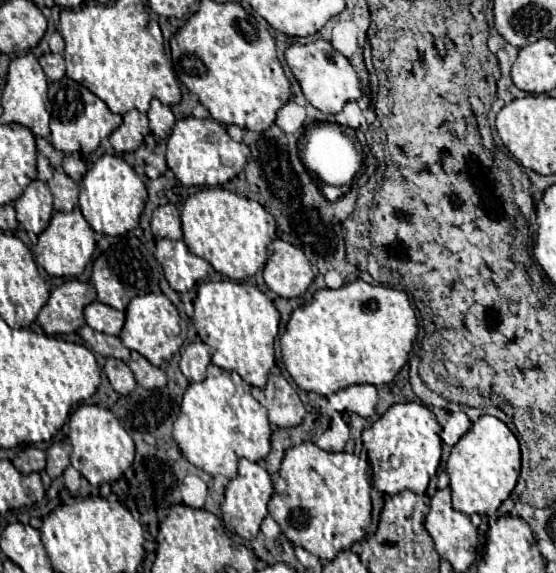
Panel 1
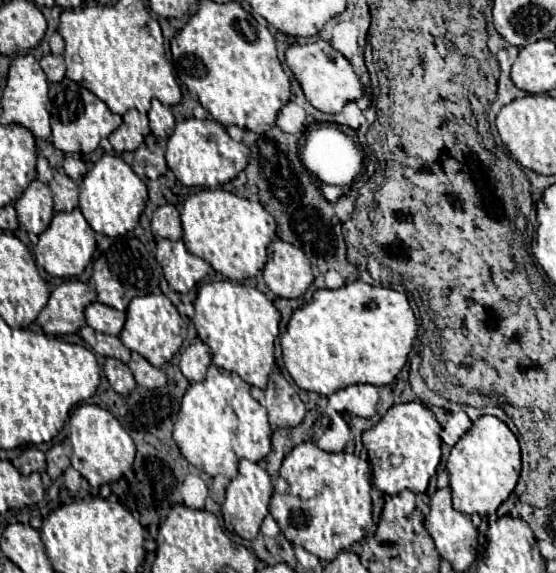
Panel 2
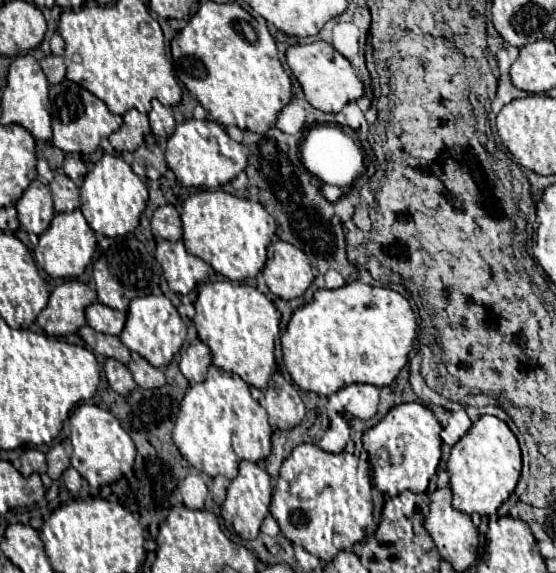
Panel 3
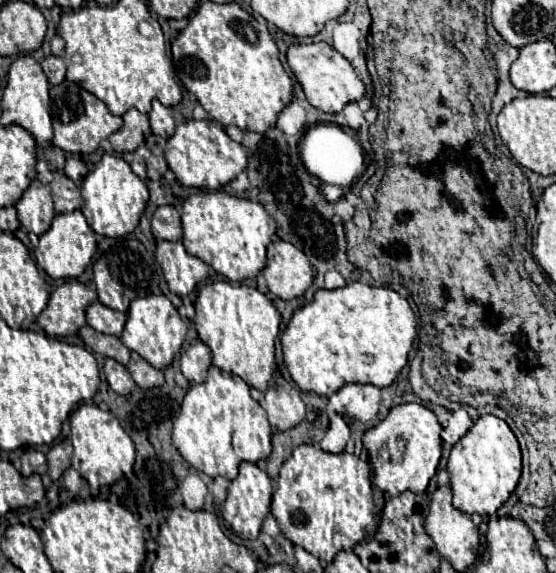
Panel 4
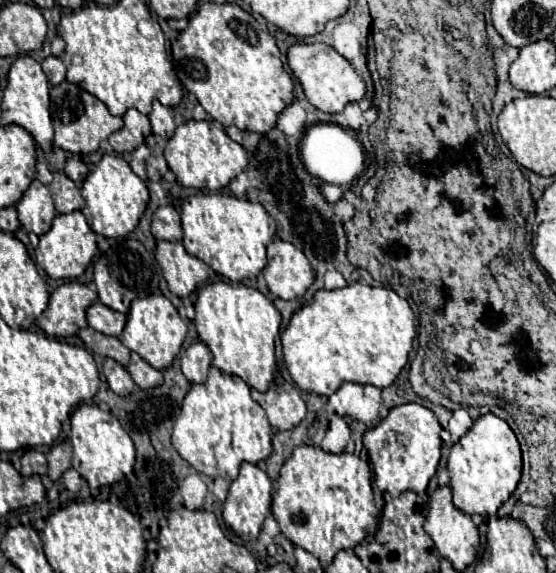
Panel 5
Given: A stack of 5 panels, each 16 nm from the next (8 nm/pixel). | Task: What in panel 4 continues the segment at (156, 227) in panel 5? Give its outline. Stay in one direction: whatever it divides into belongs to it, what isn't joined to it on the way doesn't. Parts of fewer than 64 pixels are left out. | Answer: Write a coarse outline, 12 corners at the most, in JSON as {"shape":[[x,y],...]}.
{"shape":[[160,206],[152,216],[158,240],[182,240],[180,214]]}

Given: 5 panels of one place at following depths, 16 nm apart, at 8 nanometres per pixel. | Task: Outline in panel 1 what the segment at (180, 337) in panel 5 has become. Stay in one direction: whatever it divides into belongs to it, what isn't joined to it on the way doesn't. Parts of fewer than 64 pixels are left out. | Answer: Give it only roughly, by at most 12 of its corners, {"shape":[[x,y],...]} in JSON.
{"shape":[[164,294],[130,300],[118,334],[154,366],[180,350],[186,322]]}

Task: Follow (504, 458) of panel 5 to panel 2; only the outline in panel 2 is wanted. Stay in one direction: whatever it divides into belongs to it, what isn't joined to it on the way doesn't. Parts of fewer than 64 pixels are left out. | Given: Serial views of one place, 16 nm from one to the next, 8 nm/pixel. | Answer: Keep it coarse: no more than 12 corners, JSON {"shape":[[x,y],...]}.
{"shape":[[494,416],[454,444],[452,506],[490,516],[520,476],[520,446]]}

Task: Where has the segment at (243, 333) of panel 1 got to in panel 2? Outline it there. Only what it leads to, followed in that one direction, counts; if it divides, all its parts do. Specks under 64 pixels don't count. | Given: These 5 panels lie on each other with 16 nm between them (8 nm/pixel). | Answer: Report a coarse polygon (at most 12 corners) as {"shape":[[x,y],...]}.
{"shape":[[254,286],[198,288],[212,362],[266,388],[280,312]]}

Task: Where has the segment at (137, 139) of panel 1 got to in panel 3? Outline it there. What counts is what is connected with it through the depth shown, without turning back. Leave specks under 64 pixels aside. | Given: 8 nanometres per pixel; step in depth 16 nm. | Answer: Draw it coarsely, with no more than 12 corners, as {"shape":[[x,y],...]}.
{"shape":[[128,110],[108,138],[112,148],[134,152],[150,134],[148,118]]}

